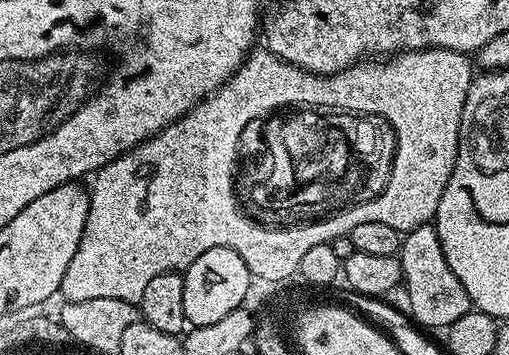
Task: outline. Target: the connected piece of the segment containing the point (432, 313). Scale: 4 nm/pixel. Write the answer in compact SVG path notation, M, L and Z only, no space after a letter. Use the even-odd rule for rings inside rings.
M425 225L407 232L400 240L398 258L404 274L402 287L403 290L408 290L408 299L412 302L410 315L421 328L447 328L449 323L458 321L458 317L473 310L472 298L466 293L462 281L458 281L450 265L446 265L435 226Z

